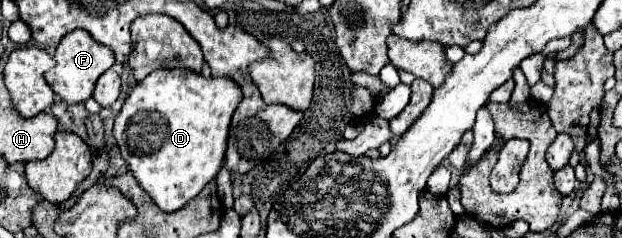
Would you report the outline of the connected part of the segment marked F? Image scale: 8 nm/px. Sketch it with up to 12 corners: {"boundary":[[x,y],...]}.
{"boundary":[[84,29],[62,37],[44,73],[66,103],[92,97],[114,65],[110,47]]}

